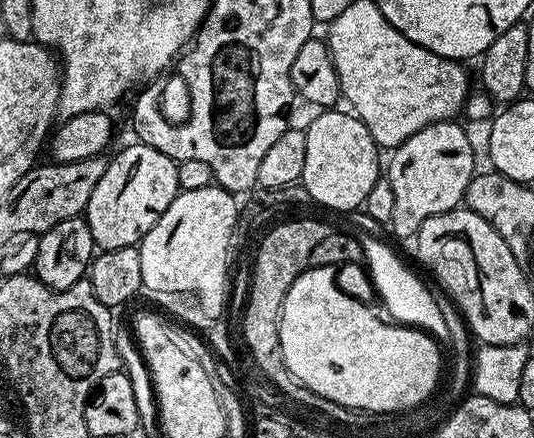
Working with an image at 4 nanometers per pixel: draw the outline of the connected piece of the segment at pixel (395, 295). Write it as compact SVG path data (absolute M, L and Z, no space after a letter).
M372 235L359 236L363 249L364 263L373 285L376 287L389 315L395 322L403 326L412 326L427 331L442 345L449 342L449 330L440 313L438 299L393 253L393 251L380 239Z

